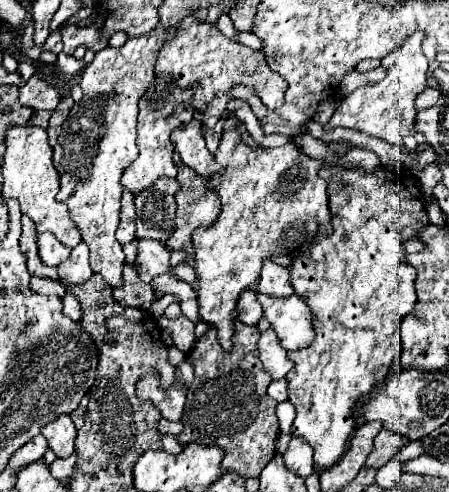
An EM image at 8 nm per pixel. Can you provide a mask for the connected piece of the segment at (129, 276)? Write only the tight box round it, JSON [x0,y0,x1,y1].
[114,263,154,309]

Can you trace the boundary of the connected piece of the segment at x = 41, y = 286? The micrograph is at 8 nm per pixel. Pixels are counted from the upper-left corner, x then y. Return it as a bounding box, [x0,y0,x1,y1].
[30,277,66,297]

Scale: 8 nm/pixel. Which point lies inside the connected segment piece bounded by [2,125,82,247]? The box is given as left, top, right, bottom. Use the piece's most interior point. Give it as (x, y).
(29, 176)

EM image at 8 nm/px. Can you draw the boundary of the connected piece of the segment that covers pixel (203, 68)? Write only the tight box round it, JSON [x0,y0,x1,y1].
[154,8,288,111]

